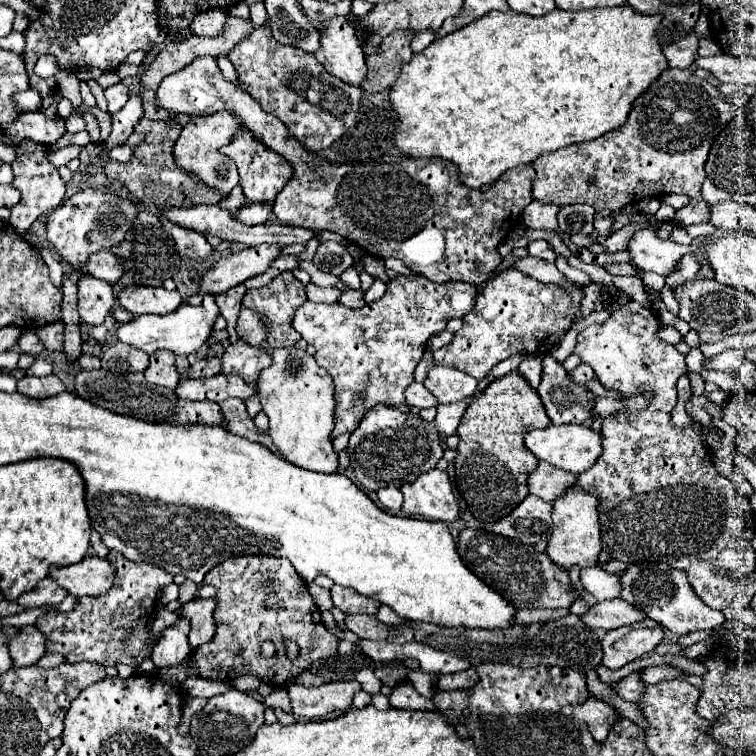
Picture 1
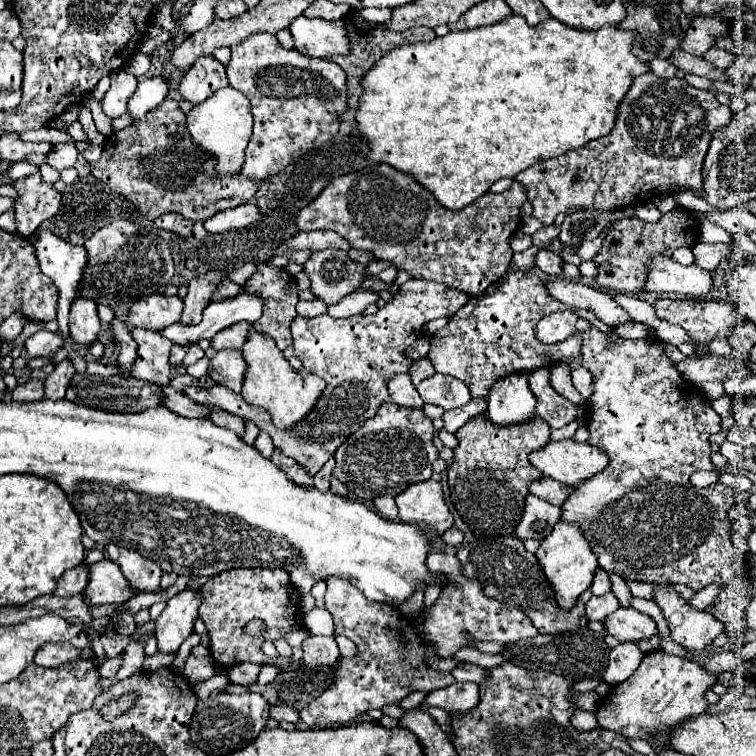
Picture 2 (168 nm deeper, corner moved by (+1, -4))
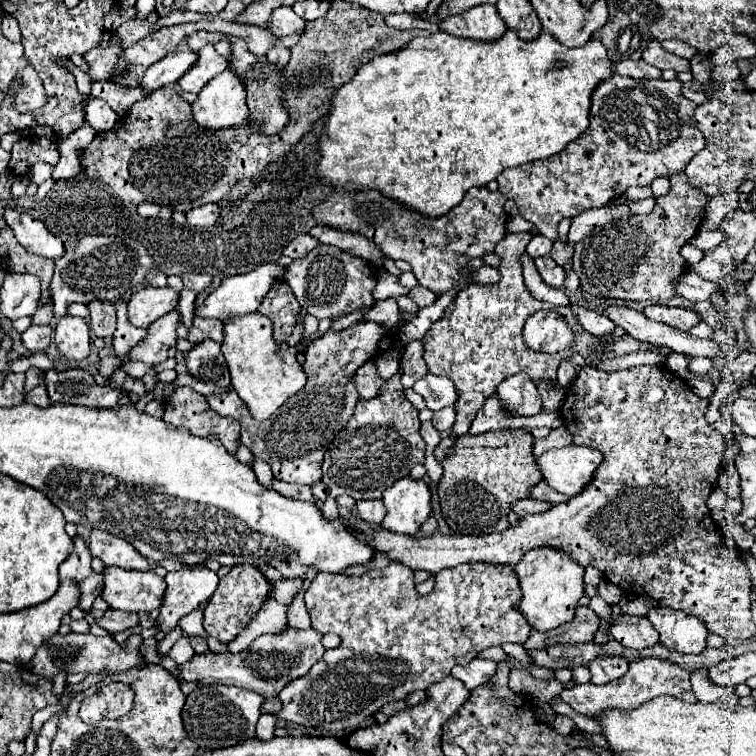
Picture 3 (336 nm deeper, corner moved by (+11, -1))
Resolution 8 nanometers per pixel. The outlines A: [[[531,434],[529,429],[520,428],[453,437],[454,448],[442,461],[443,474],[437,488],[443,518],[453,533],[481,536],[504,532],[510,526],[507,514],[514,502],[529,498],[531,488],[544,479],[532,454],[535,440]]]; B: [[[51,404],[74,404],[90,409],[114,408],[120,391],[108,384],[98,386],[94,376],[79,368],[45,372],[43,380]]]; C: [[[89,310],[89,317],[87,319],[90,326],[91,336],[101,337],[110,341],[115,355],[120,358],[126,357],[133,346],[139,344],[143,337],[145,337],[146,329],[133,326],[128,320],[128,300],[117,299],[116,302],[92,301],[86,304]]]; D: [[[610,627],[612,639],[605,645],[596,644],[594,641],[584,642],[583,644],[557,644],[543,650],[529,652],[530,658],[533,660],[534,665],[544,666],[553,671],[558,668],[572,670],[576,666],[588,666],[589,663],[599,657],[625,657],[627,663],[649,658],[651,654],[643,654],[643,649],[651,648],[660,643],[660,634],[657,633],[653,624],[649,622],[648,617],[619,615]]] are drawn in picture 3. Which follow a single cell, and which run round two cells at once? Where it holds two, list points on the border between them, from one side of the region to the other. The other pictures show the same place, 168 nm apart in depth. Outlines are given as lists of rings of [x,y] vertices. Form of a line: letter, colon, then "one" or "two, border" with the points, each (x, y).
A: one
B: one
C: two, border (114, 303), (115, 328), (110, 341)
D: two, border (612, 639), (614, 638), (626, 647), (642, 650)

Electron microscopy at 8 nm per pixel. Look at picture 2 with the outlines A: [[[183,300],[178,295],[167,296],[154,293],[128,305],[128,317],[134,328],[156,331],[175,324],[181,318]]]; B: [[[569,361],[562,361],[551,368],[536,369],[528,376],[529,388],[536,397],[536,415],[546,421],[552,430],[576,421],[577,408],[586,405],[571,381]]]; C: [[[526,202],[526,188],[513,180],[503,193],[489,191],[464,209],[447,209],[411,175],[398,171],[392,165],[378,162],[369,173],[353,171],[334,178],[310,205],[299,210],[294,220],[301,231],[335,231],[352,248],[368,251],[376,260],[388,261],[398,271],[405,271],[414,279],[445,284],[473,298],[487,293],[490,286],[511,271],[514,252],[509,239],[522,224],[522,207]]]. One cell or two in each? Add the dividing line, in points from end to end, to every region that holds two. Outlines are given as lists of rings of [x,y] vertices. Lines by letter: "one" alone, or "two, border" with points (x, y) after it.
A: one
B: two, border (550, 368), (550, 384), (577, 407)
C: one

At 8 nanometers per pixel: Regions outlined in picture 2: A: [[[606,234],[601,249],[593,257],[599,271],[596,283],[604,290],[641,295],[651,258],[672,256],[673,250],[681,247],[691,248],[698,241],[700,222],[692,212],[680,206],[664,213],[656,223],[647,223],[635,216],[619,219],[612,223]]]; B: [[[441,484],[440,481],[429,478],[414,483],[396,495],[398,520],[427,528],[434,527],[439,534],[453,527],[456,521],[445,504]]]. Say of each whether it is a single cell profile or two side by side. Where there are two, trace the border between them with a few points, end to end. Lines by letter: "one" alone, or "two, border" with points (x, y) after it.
A: one
B: one

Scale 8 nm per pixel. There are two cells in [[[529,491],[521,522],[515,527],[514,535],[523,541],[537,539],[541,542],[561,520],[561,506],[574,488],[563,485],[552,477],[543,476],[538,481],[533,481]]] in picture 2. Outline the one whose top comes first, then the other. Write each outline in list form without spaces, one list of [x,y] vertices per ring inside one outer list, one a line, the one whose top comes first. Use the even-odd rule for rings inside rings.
[[[543,476],[538,481],[533,481],[529,491],[530,494],[536,495],[539,499],[543,499],[543,501],[547,501],[556,507],[561,507],[574,491],[574,488],[563,485],[552,477]]]
[[[529,494],[525,498],[523,516],[515,527],[514,535],[523,541],[537,539],[541,542],[550,535],[555,524],[561,520],[561,513],[561,507]]]

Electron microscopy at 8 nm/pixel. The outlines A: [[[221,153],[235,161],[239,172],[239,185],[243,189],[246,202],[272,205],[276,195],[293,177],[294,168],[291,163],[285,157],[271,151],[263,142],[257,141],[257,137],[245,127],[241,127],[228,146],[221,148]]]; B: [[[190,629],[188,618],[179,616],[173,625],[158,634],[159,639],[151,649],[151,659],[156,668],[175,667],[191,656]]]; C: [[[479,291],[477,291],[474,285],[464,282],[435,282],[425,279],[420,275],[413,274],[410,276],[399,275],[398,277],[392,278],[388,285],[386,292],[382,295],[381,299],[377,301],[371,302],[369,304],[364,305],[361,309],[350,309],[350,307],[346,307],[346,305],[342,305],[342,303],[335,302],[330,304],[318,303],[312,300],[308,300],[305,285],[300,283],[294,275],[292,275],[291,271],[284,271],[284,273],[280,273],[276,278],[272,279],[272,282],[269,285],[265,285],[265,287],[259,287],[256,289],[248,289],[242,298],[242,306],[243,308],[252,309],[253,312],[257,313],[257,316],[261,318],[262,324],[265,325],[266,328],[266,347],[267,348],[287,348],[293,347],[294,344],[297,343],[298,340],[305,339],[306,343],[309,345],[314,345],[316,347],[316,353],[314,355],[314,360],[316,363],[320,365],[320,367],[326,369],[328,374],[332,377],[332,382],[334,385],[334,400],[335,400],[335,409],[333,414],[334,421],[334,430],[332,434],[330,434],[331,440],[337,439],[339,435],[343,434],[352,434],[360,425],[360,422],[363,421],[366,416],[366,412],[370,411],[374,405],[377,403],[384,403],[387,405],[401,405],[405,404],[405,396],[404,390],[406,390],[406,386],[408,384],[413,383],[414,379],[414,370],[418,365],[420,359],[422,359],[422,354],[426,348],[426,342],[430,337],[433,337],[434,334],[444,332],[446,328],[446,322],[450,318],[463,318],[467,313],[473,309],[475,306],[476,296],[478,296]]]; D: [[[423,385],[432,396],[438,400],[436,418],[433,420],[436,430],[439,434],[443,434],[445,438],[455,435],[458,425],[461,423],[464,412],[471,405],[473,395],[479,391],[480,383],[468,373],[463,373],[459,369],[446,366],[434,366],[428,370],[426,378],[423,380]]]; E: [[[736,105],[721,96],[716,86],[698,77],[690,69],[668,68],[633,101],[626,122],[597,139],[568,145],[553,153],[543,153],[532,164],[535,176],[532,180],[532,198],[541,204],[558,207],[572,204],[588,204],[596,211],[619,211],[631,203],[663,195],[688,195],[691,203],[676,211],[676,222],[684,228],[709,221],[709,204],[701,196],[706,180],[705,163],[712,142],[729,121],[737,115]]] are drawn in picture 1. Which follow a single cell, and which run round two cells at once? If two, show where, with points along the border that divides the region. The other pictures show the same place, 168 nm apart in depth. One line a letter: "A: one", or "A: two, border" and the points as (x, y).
A: one
B: one
C: two, border (307, 300), (292, 314), (291, 319), (293, 328), (301, 337)
D: two, border (472, 396), (455, 400), (438, 404)
E: one

